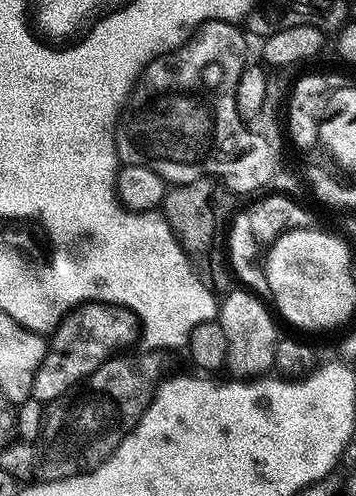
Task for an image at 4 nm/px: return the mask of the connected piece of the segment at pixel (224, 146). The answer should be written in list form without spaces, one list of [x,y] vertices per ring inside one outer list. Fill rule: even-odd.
[[[207,21],[200,25],[191,38],[188,39],[180,49],[175,49],[171,53],[151,61],[143,74],[135,83],[135,88],[131,90],[131,95],[127,99],[127,104],[121,114],[121,120],[117,126],[117,144],[119,146],[119,156],[128,165],[147,165],[157,175],[161,175],[168,183],[182,183],[185,181],[195,181],[199,177],[210,177],[224,181],[235,193],[251,193],[254,189],[263,189],[275,177],[275,149],[270,140],[262,133],[256,131],[237,111],[237,79],[241,79],[241,71],[248,64],[247,41],[243,38],[243,33],[239,30],[238,24],[229,21]]]

